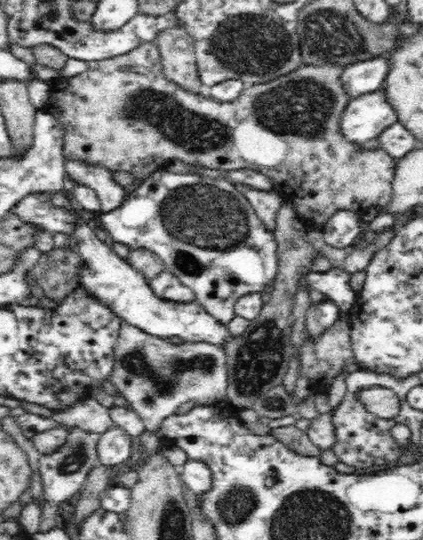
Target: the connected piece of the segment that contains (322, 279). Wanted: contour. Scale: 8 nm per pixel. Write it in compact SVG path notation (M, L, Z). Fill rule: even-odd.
M332 269L325 274L313 273L305 278L305 290L317 290L331 299L341 311L348 311L356 302L357 294L349 286L350 276L344 274L342 269Z

